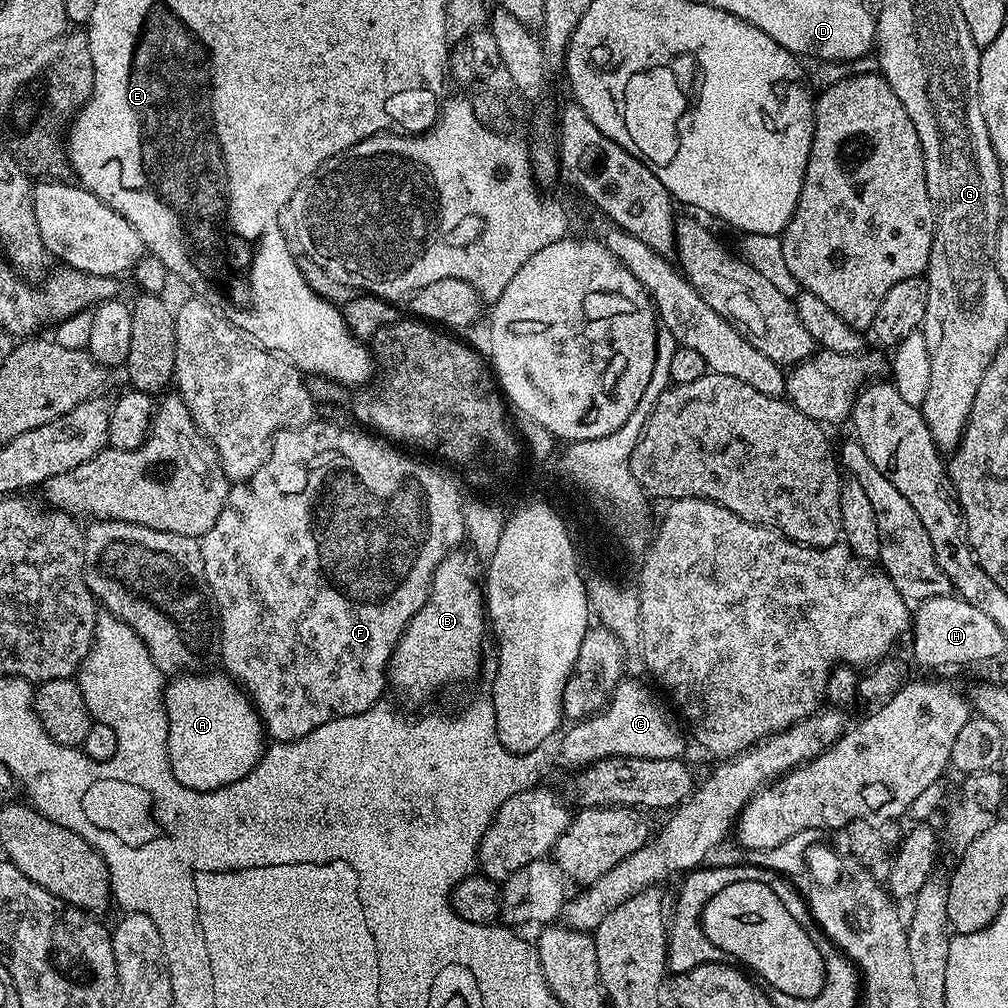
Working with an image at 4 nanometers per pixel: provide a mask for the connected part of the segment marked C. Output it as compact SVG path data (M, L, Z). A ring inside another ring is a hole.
M621 679L616 685L603 710L575 721L572 729L559 737L562 763L587 766L599 760L609 760L611 756L679 760L685 755L686 732L673 709L663 699L660 701L642 681L628 679Z

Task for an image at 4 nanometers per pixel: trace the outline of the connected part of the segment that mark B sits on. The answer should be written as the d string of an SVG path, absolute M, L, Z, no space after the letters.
M453 550L434 570L430 594L422 610L410 618L394 654L388 659L388 684L391 691L393 688L397 698L408 704L420 704L451 684L464 684L474 679L480 672L480 659L484 656L484 628L486 632L486 601L481 585L472 577L472 568L468 565L464 550Z

